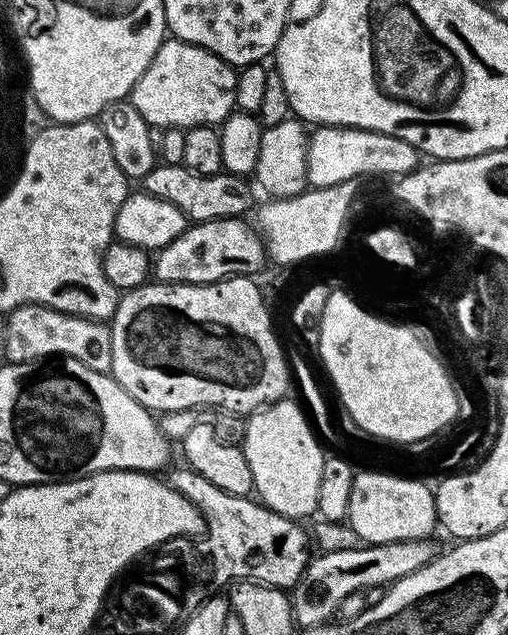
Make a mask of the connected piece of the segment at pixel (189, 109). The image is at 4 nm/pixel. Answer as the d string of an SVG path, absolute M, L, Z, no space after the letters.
M167 38L162 41L160 50L156 50L148 70L144 70L144 74L136 82L136 86L130 91L128 98L154 130L168 128L185 130L205 124L218 126L222 121L228 119L231 112L235 111L234 99L236 98L237 81L238 72L231 65L225 64L216 54L183 40Z

